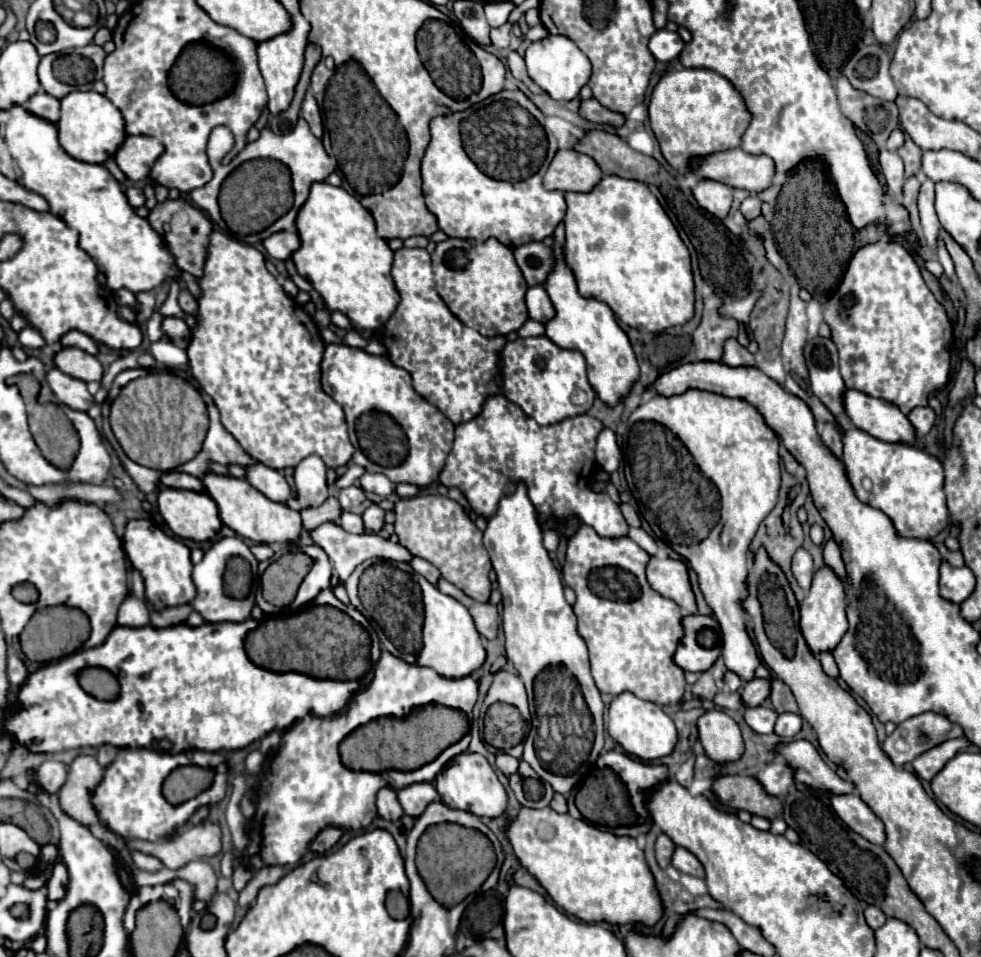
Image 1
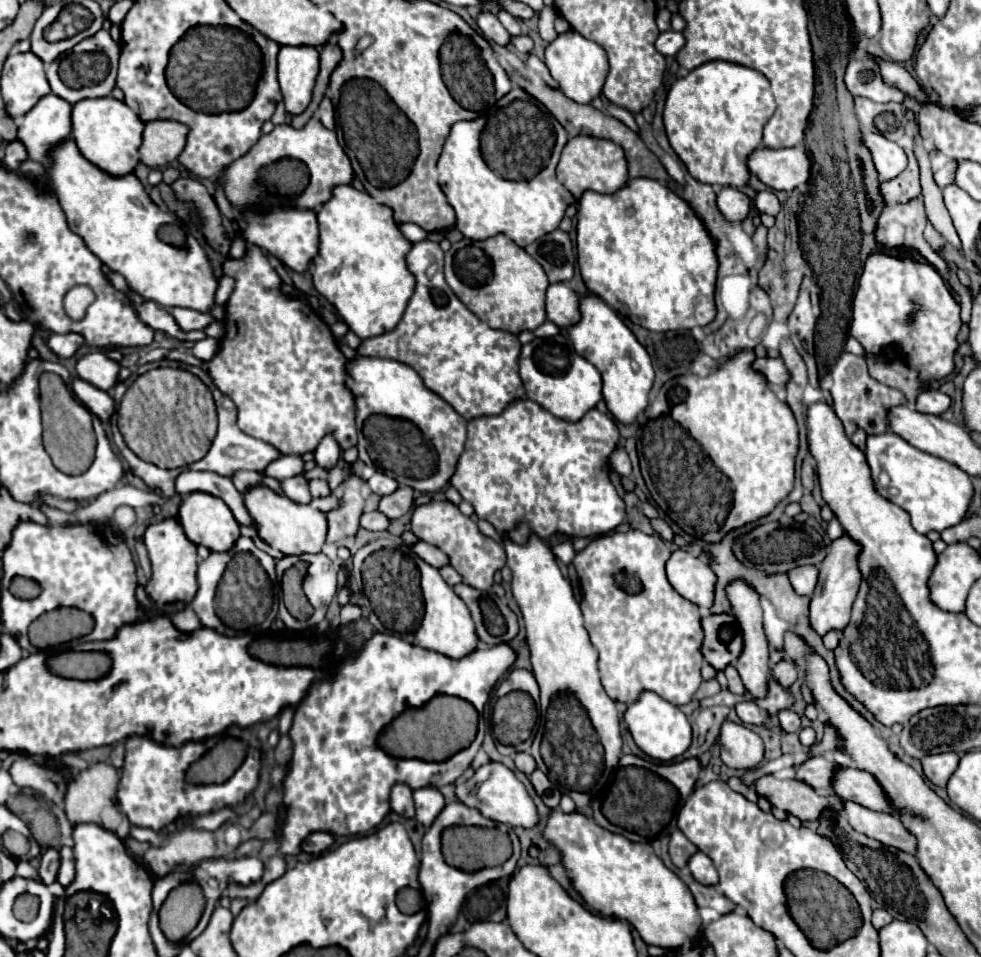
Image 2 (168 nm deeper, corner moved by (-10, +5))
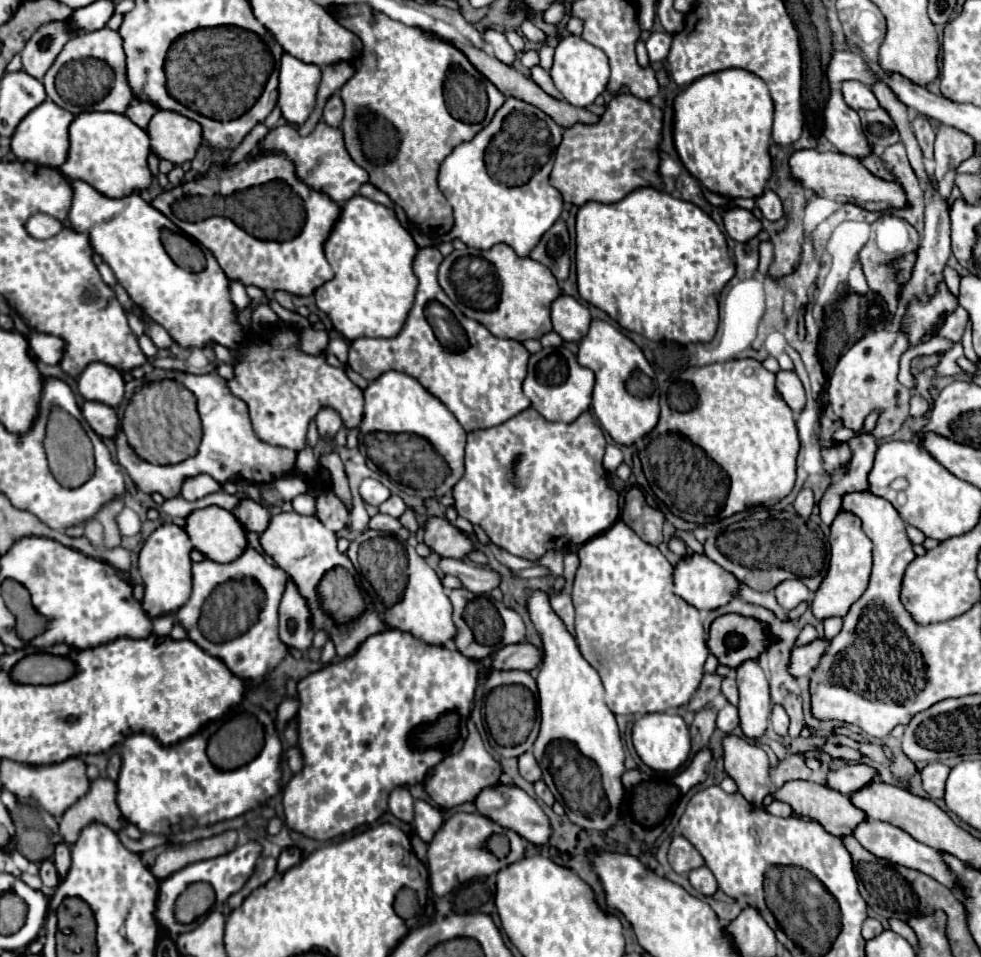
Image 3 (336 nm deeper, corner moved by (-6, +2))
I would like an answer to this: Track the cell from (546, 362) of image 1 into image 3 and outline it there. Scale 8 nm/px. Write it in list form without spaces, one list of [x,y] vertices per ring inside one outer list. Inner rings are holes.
[[[559,347],[559,349],[543,349],[541,353],[531,355],[523,391],[529,397],[531,407],[537,409],[547,421],[573,423],[581,413],[589,409],[593,385],[595,385],[593,371],[581,367],[577,363],[577,357],[567,347]]]

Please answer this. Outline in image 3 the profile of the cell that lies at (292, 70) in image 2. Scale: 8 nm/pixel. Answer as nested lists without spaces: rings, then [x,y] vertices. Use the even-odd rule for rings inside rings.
[[[285,53],[279,69],[277,105],[291,125],[303,125],[315,109],[321,69]]]

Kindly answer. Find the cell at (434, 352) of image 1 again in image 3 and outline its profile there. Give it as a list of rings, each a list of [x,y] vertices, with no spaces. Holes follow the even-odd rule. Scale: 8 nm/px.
[[[437,247],[419,249],[419,255],[415,259],[415,275],[419,279],[419,287],[415,295],[415,305],[407,317],[405,327],[397,337],[391,339],[361,337],[353,341],[348,352],[348,364],[367,381],[375,381],[387,371],[401,371],[417,379],[429,393],[433,393],[439,401],[447,405],[447,409],[457,417],[467,433],[497,427],[531,405],[531,401],[523,393],[523,381],[527,377],[527,363],[531,353],[519,341],[499,339],[491,335],[487,327],[475,323],[473,319],[467,319],[451,303],[451,299],[447,299],[437,283],[437,269],[441,261],[443,255]],[[431,301],[443,303],[467,331],[469,347],[467,351],[463,351],[463,355],[447,355],[443,347],[439,347],[439,341],[435,339],[431,325],[423,313],[425,305]]]

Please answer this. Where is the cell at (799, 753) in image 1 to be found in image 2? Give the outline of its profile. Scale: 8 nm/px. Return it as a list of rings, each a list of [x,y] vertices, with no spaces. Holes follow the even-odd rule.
[[[835,768],[831,784],[833,784],[835,794],[841,796],[843,800],[855,800],[861,806],[879,810],[879,812],[893,812],[877,780],[865,770]]]

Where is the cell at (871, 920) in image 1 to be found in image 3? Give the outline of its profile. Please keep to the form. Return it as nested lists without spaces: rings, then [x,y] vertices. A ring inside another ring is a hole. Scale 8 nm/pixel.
[[[867,919],[867,921],[863,923],[863,939],[873,939],[873,937],[877,937],[881,931],[883,931],[883,927],[881,927],[881,923],[879,923],[877,919]]]

